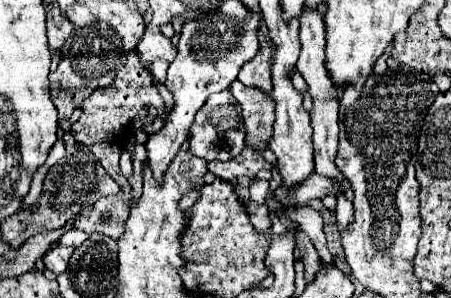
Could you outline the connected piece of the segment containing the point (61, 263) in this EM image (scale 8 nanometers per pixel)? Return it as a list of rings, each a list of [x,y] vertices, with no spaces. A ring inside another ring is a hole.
[[[56,247],[56,249],[50,249],[44,257],[42,257],[42,261],[44,261],[44,265],[48,267],[48,269],[52,269],[56,275],[60,275],[66,267],[68,267],[68,259],[70,259],[70,255],[72,255],[72,247]]]

